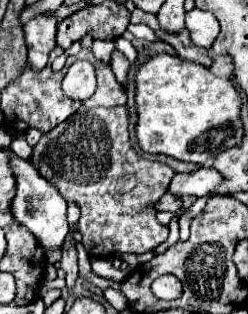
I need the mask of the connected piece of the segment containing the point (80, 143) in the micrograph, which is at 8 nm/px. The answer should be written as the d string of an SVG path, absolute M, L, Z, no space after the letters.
M118 105L112 109L96 107L96 109L78 109L74 115L70 115L62 125L56 125L52 131L44 133L40 141L32 149L30 163L38 167L38 173L54 183L54 187L60 191L60 195L68 203L76 203L80 209L80 221L78 221L78 233L82 235L82 245L86 247L86 253L90 259L98 257L114 257L116 253L136 253L142 255L160 243L168 239L168 227L158 223L156 219L156 203L158 199L168 191L168 183L174 175L172 167L150 161L140 157L128 135L128 107Z

